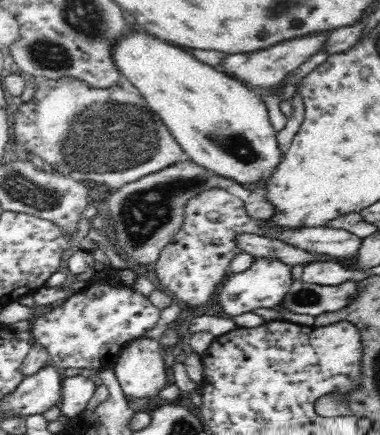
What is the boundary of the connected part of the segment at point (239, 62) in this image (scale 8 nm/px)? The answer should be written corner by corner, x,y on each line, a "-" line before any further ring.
326,31
324,33
302,35
302,37
294,37
294,39
288,39
288,41
280,41
277,45
258,52
228,54
217,67
254,91
258,89
270,89
283,83
284,77
288,73
292,73
294,69
298,69
312,55
320,52
324,45
326,45
327,35
328,32

